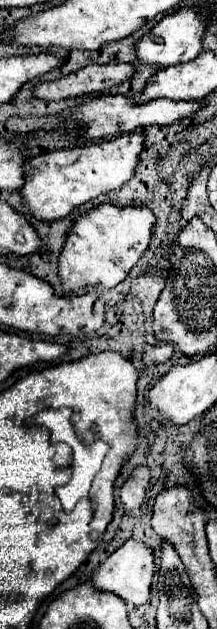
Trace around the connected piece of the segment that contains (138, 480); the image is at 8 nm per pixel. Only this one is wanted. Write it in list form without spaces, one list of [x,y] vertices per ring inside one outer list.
[[[135,468],[131,478],[121,486],[119,490],[119,496],[121,496],[121,502],[127,510],[135,510],[135,508],[141,508],[143,500],[145,500],[145,490],[149,488],[149,468]]]

